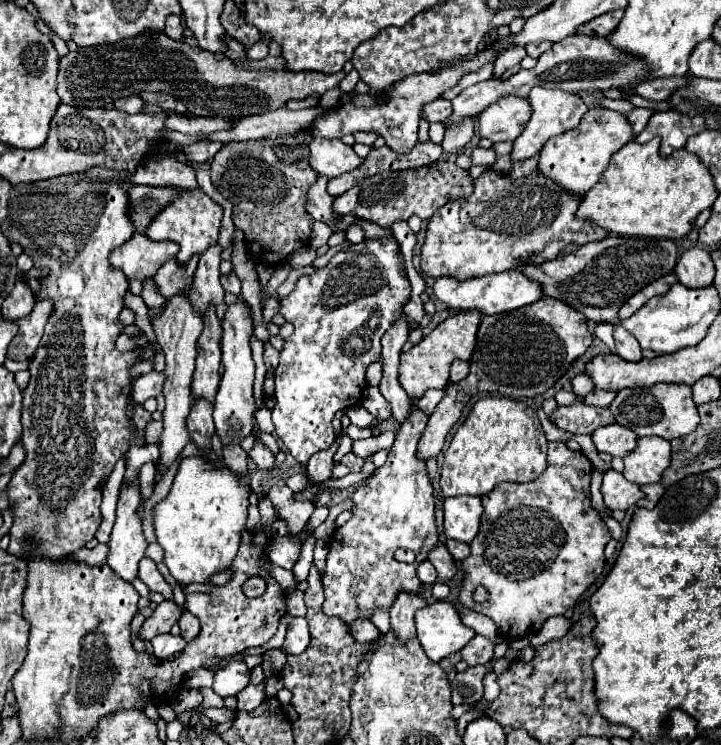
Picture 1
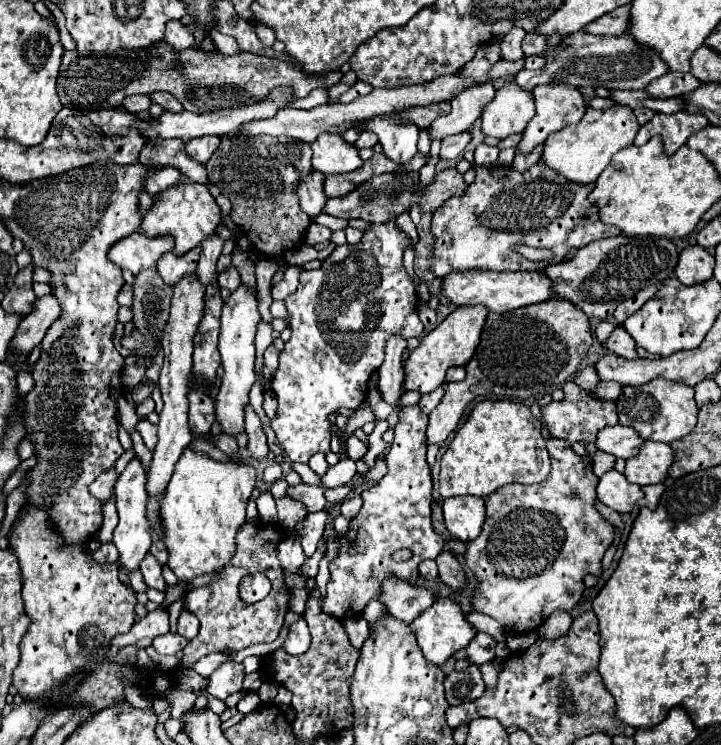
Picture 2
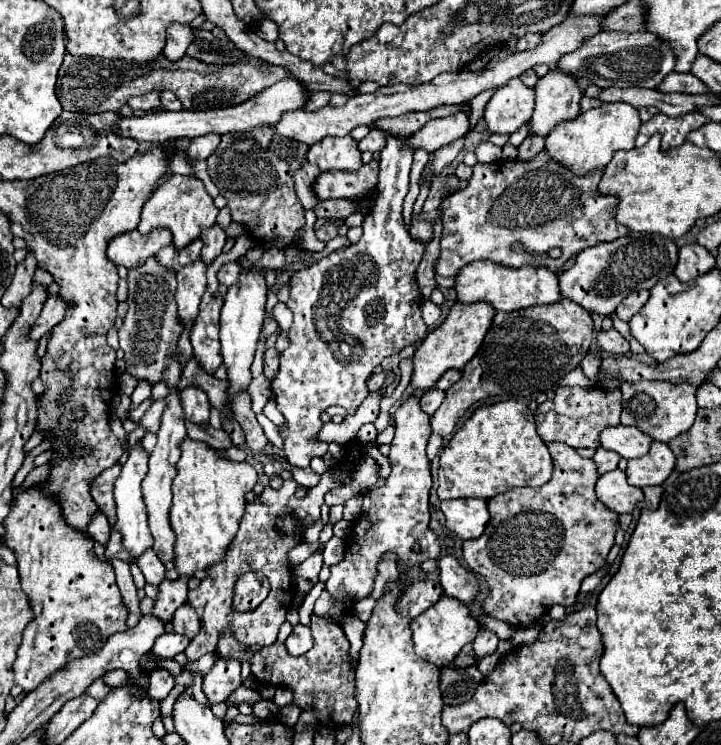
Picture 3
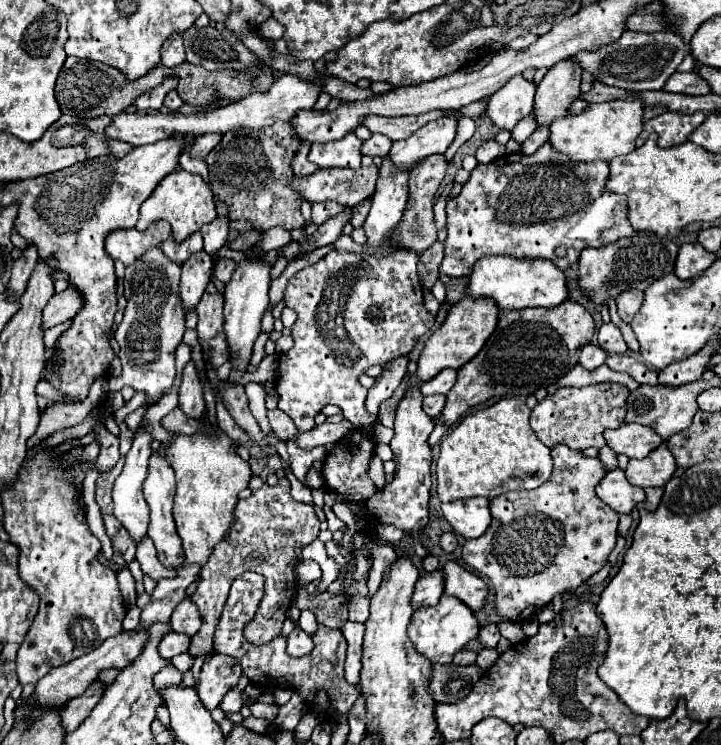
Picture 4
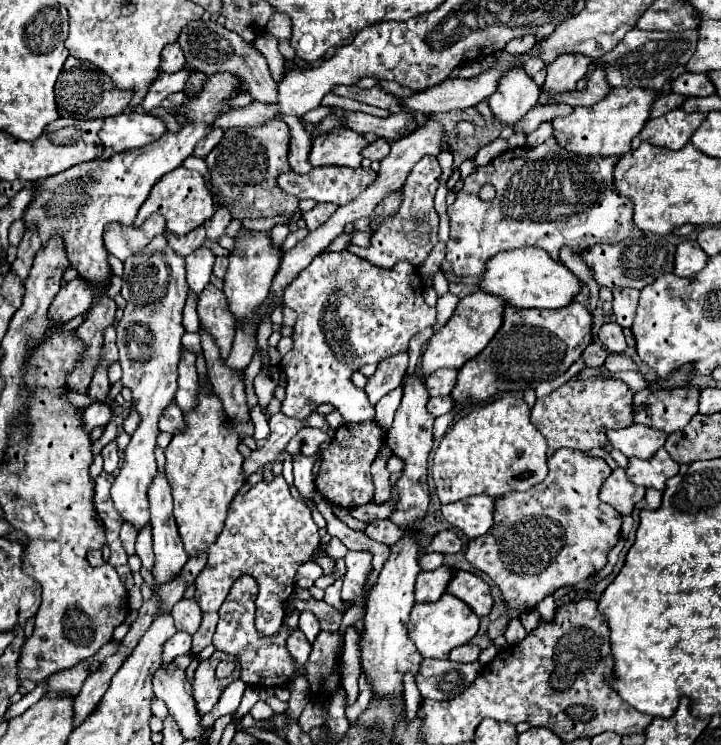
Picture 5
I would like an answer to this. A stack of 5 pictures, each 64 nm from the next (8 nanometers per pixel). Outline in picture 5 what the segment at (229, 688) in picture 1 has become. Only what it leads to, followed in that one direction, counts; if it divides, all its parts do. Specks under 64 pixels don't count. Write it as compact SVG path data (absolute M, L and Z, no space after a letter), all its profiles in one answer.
M216 652L210 660L204 660L204 662L198 664L196 674L194 674L194 686L192 686L192 690L194 690L196 706L198 706L200 712L204 712L204 714L208 714L208 712L216 706L216 702L220 700L224 688L226 688L228 684L232 684L234 680L240 678L240 668L238 668L238 662L236 662L236 670L234 670L228 678L220 680L220 678L216 676L216 672L214 672L220 660L234 660L234 658L228 656L228 654Z

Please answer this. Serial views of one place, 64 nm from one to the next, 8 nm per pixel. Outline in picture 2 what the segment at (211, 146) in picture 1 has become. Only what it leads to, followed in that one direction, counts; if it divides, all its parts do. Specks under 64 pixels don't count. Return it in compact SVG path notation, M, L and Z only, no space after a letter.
M204 136L204 138L192 138L186 142L186 154L196 160L196 162L208 162L212 152L216 152L216 148L220 146L220 138L218 136Z

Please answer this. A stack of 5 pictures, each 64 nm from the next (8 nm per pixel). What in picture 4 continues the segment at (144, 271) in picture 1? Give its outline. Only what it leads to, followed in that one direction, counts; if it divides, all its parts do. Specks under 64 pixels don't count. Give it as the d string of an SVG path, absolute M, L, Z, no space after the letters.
M162 220L152 224L148 232L138 232L136 228L116 230L106 238L106 252L112 260L120 260L122 264L130 266L140 256L144 256L144 252L148 252L154 246L160 246L170 236L170 228Z

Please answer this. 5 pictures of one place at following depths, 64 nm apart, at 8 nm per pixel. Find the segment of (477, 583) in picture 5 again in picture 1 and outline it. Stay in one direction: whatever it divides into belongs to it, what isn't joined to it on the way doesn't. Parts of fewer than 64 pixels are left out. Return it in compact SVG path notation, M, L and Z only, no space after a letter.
M438 540L438 544L428 552L428 560L434 564L440 580L450 580L456 574L454 560L452 560L452 556L446 550L446 546L444 546L442 540Z

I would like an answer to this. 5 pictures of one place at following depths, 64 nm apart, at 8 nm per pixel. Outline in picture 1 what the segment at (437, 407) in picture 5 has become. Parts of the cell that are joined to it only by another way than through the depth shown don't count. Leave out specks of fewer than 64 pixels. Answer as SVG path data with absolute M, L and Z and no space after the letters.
M428 390L418 402L416 402L416 408L418 410L422 410L424 414L430 414L436 406L438 406L438 402L444 398L444 390Z

